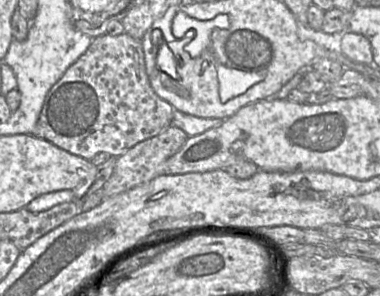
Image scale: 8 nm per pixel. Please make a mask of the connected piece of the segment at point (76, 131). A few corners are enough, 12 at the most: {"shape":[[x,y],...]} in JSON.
{"shape":[[93,38],[32,135],[86,160],[172,125],[141,40]]}

